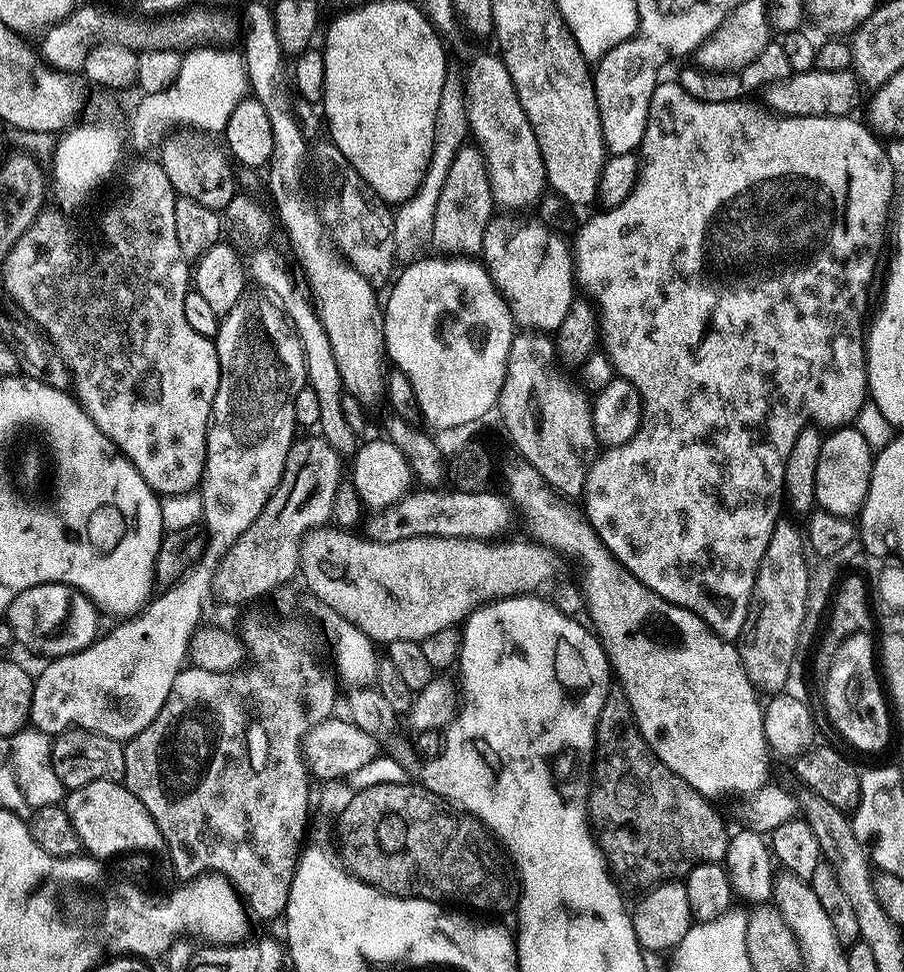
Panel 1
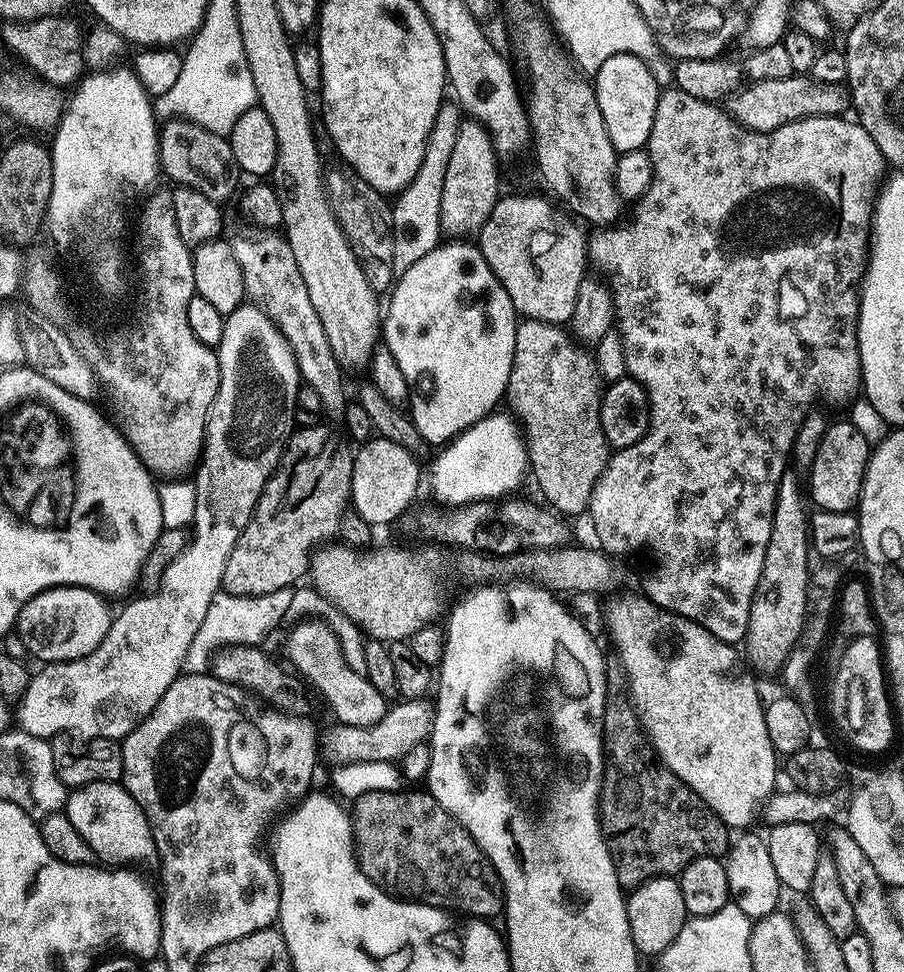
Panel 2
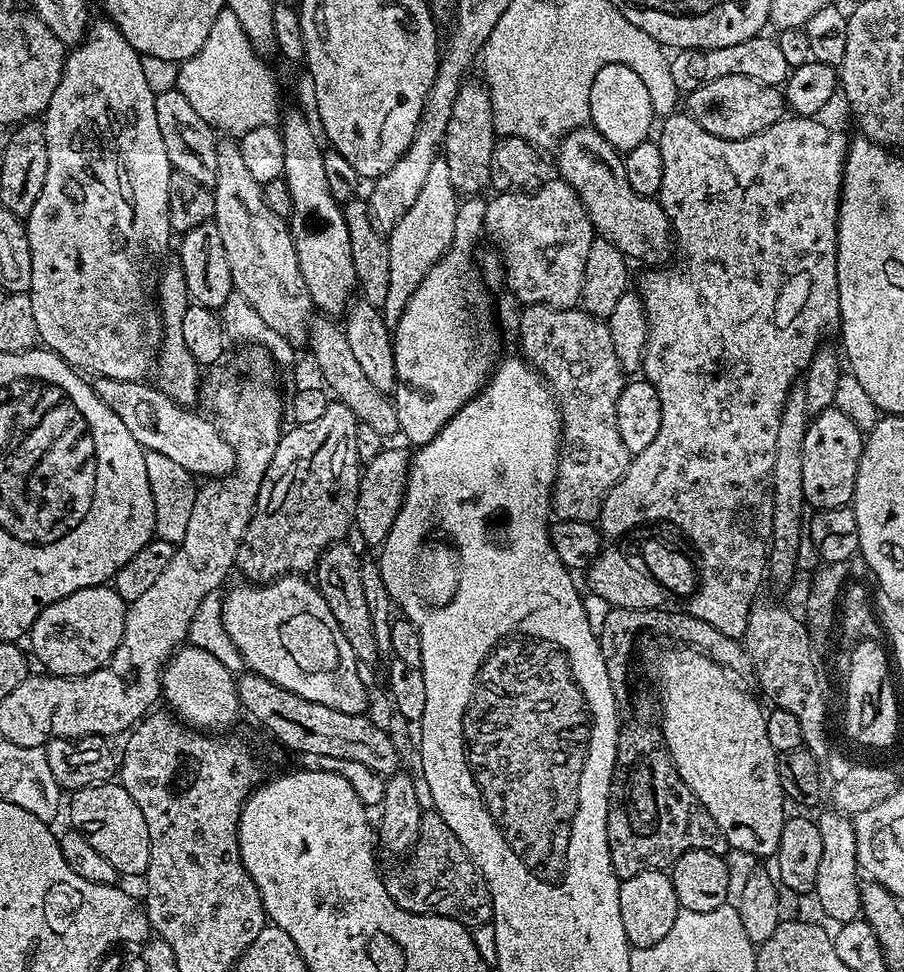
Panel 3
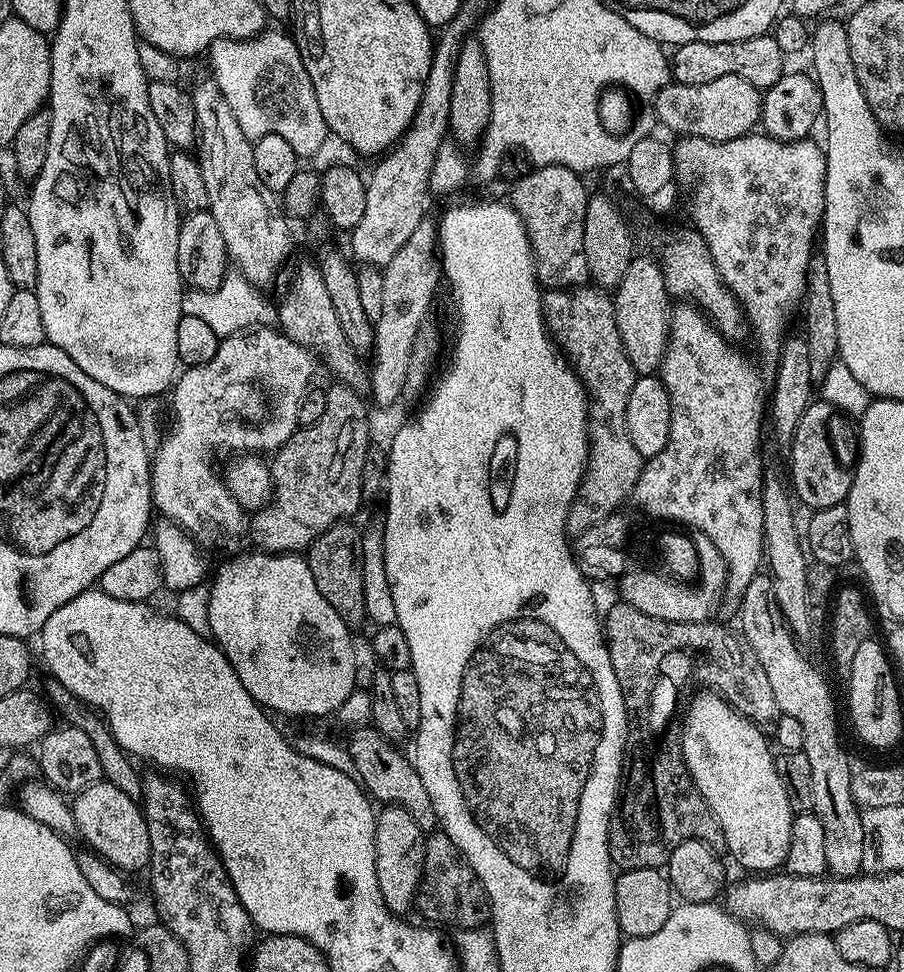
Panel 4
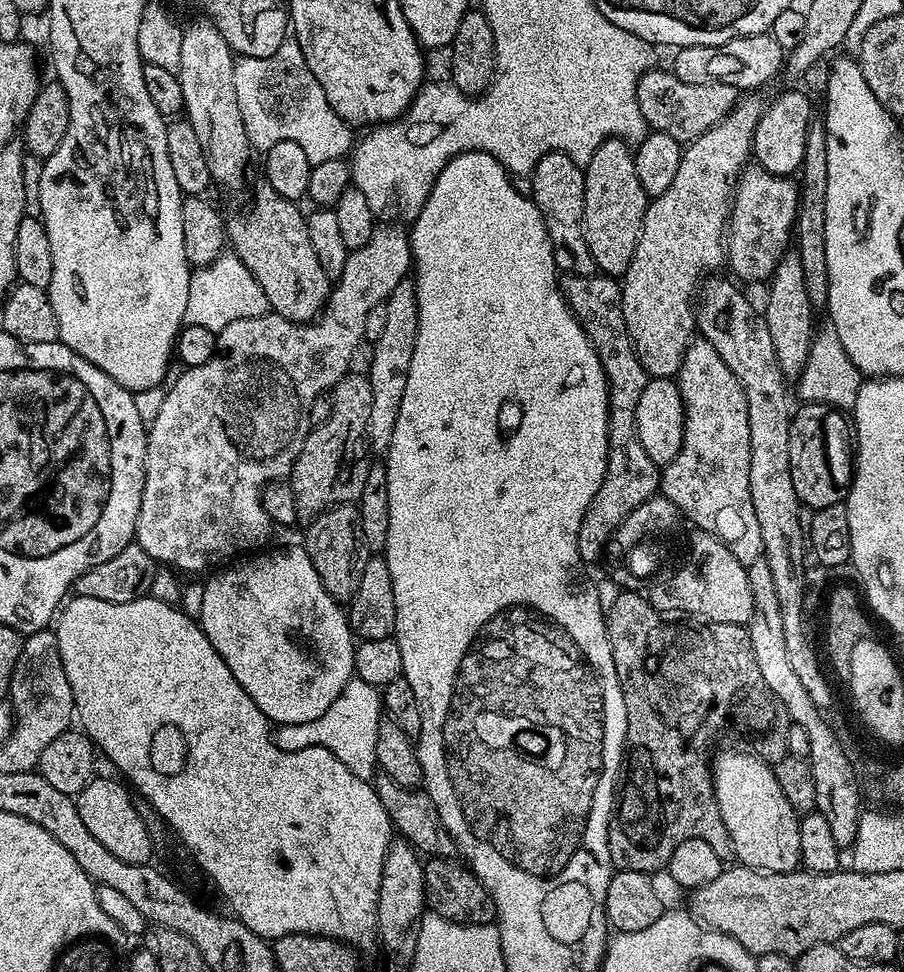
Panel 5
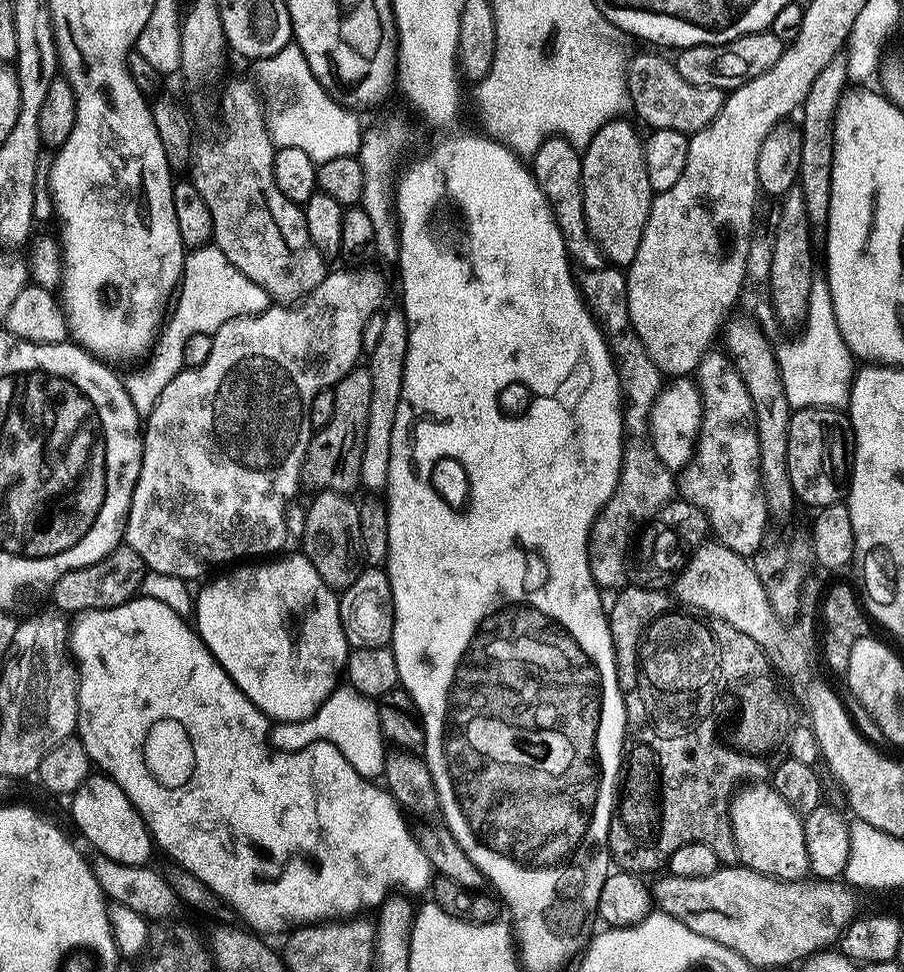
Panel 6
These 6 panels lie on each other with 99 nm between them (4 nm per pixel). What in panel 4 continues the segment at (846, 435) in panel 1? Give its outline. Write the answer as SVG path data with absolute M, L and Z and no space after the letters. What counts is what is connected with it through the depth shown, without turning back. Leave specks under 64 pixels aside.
M823 398L813 399L809 404L806 414L802 414L802 422L798 422L798 430L792 439L790 455L792 455L792 480L790 476L790 488L794 493L795 499L800 500L808 507L808 510L825 508L826 506L838 506L845 503L850 494L850 486L852 485L852 474L854 471L854 452L848 449L848 444L844 440L840 440L836 444L836 440L832 437L832 419L837 419L838 413L835 406L830 402L826 402Z

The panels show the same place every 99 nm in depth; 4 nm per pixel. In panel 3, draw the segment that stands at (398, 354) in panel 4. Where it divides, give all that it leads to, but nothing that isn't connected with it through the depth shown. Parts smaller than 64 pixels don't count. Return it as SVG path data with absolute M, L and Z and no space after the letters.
M437 158L430 166L418 198L414 198L414 206L410 206L410 210L398 218L386 236L390 254L390 287L382 313L389 326L394 326L402 318L403 310L419 283L452 245L457 207L458 193L454 190L454 182L450 182L450 170L442 158Z

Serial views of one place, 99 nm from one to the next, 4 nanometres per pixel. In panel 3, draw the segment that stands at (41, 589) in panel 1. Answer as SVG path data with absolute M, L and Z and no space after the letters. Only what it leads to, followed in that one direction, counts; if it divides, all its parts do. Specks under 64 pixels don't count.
M112 586L83 588L48 604L32 624L31 655L40 659L41 669L54 676L85 676L103 668L122 642L125 611L126 601Z

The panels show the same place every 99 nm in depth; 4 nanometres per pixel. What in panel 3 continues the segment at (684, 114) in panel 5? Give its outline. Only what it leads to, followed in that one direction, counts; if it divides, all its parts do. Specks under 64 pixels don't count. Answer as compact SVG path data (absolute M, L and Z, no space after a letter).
M742 74L714 78L714 82L706 82L698 86L698 90L687 93L686 104L687 100L686 111L694 118L694 122L698 122L702 130L710 130L710 134L727 140L750 138L786 116L786 101L779 87L763 84Z

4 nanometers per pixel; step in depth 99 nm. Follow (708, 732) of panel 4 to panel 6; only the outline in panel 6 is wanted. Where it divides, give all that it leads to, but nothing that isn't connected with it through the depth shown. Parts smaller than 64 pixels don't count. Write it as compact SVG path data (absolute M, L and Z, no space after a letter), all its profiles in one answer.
M767 783L757 788L741 787L732 801L732 829L734 830L734 851L740 855L739 863L752 868L758 874L770 876L774 880L803 880L809 875L804 821L790 806L786 806L779 794Z

